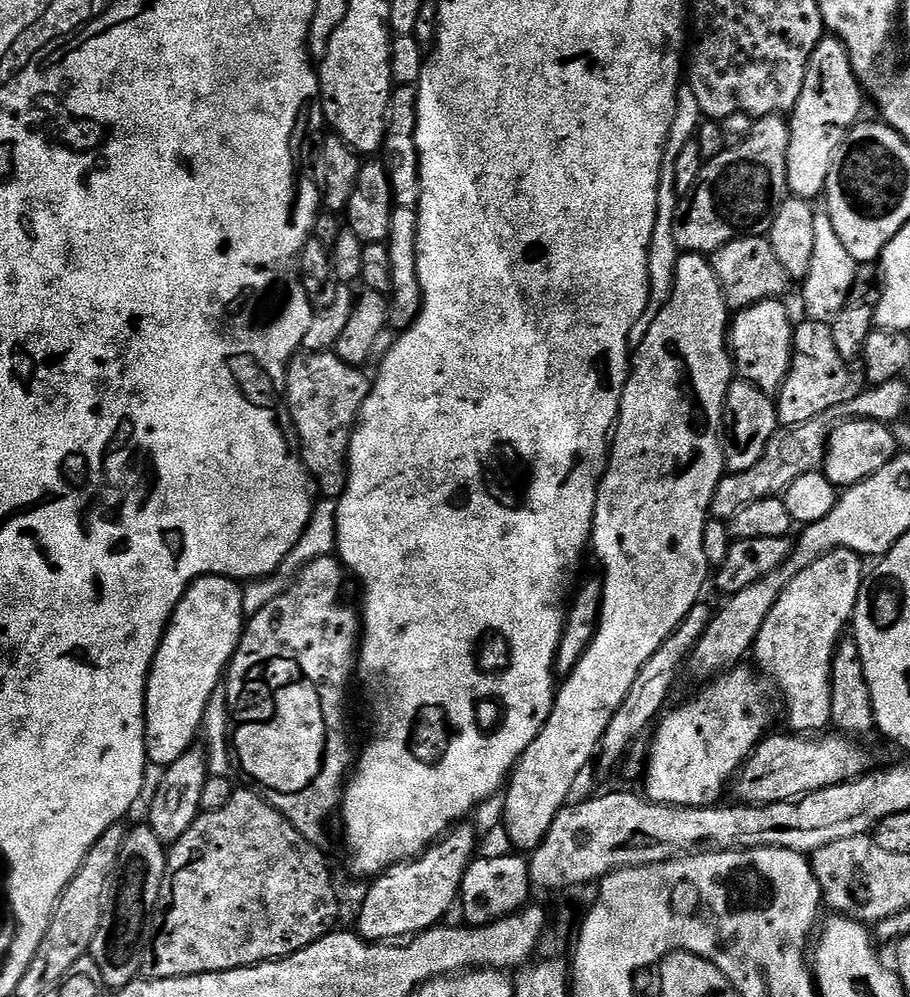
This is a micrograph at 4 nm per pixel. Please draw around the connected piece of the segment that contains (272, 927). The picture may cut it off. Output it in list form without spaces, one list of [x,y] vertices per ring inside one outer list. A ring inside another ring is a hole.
[[[251,790],[233,791],[230,802],[222,806],[222,810],[213,812],[201,811],[196,821],[167,849],[168,865],[164,871],[164,881],[158,894],[156,909],[152,915],[150,930],[150,946],[146,946],[146,958],[142,962],[142,976],[145,980],[165,980],[166,978],[182,978],[183,976],[205,976],[215,972],[229,972],[239,968],[253,968],[256,964],[266,964],[270,960],[285,960],[298,950],[318,942],[337,927],[336,915],[340,912],[340,900],[336,897],[336,884],[332,881],[332,872],[328,869],[328,860],[324,857],[320,844],[311,844],[284,815],[270,802]]]

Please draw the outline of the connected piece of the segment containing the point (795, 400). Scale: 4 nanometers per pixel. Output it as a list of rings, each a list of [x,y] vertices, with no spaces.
[[[807,318],[801,320],[792,334],[792,365],[774,400],[777,421],[785,428],[802,426],[802,422],[810,422],[810,418],[818,418],[826,410],[850,402],[862,390],[861,377],[851,372],[850,364],[843,360],[834,346],[831,323]]]

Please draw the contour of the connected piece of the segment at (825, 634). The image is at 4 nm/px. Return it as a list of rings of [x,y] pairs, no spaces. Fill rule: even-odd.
[[[839,548],[820,556],[802,570],[791,582],[784,587],[774,610],[762,622],[762,630],[758,634],[754,645],[754,657],[760,663],[759,671],[765,677],[776,683],[778,691],[784,695],[784,708],[788,711],[788,724],[796,734],[820,734],[832,722],[830,714],[830,670],[832,659],[836,653],[846,629],[851,625],[852,615],[860,597],[860,590],[866,583],[865,561],[857,552]]]

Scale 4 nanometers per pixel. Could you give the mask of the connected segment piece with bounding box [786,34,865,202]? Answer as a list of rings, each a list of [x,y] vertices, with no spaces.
[[[825,35],[810,58],[806,78],[802,82],[802,94],[798,94],[798,102],[788,120],[790,136],[786,174],[788,192],[793,197],[809,202],[815,201],[815,196],[816,199],[823,197],[834,150],[840,145],[842,134],[849,132],[861,119],[863,95],[865,93],[846,46],[837,36]]]

